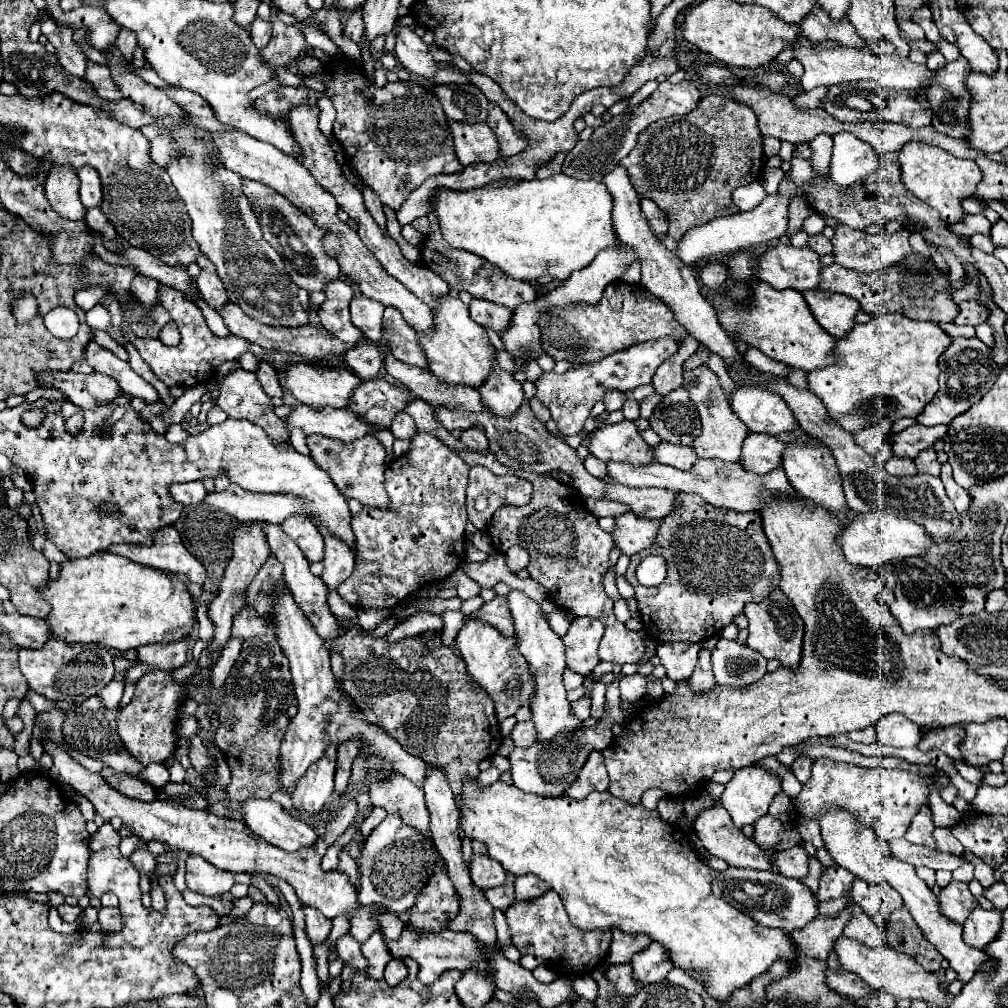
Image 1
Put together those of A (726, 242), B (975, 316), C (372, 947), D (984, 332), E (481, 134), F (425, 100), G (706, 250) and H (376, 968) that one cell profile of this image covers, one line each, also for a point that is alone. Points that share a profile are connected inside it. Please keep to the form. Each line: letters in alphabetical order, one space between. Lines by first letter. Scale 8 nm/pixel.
A G
B
C H
D
E
F

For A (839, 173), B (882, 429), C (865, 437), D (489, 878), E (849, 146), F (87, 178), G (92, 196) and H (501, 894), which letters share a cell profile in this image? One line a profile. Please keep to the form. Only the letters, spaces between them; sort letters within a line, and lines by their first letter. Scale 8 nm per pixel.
A E
B C
D
F G
H

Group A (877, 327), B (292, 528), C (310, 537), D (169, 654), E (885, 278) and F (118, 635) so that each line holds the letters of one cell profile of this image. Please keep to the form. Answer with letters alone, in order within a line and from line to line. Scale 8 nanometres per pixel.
A
B C
D
E
F

